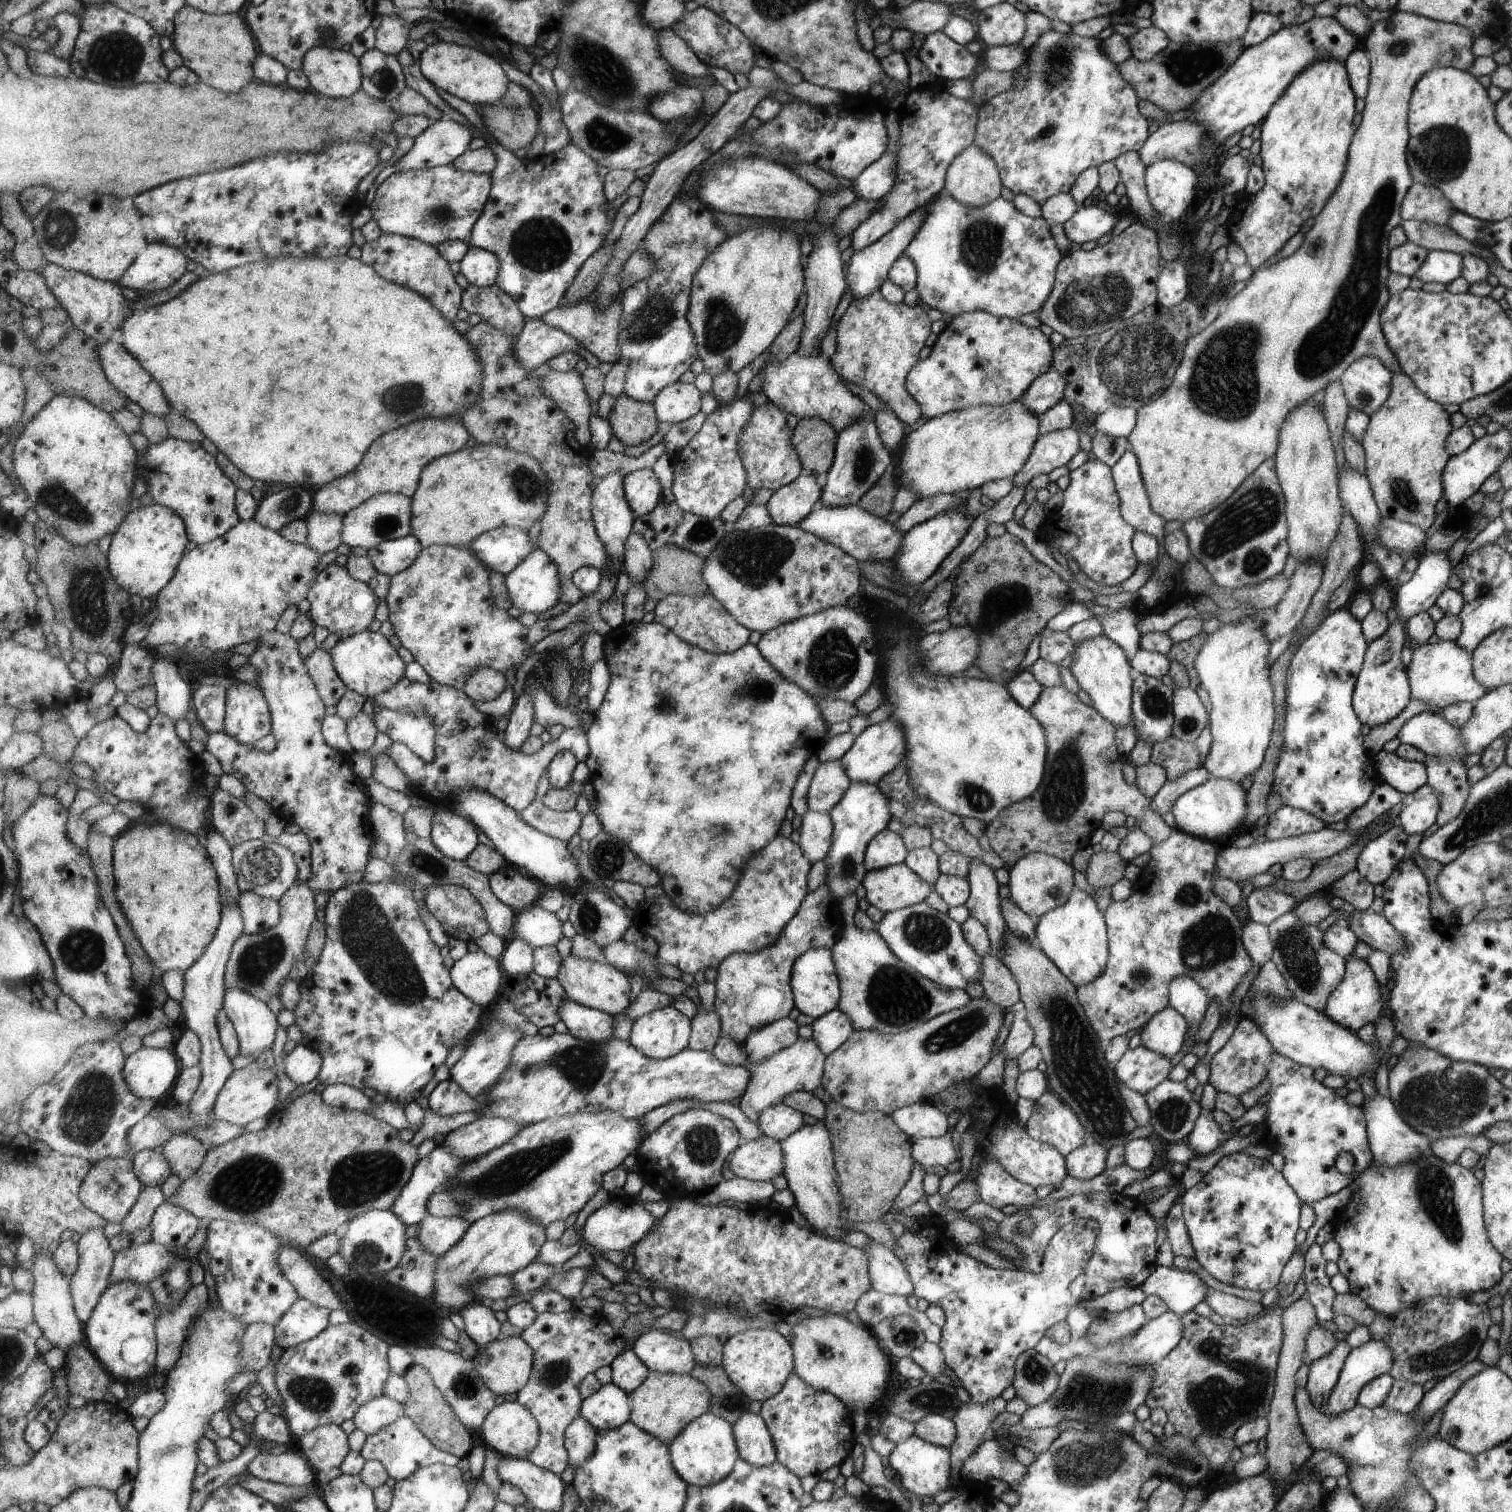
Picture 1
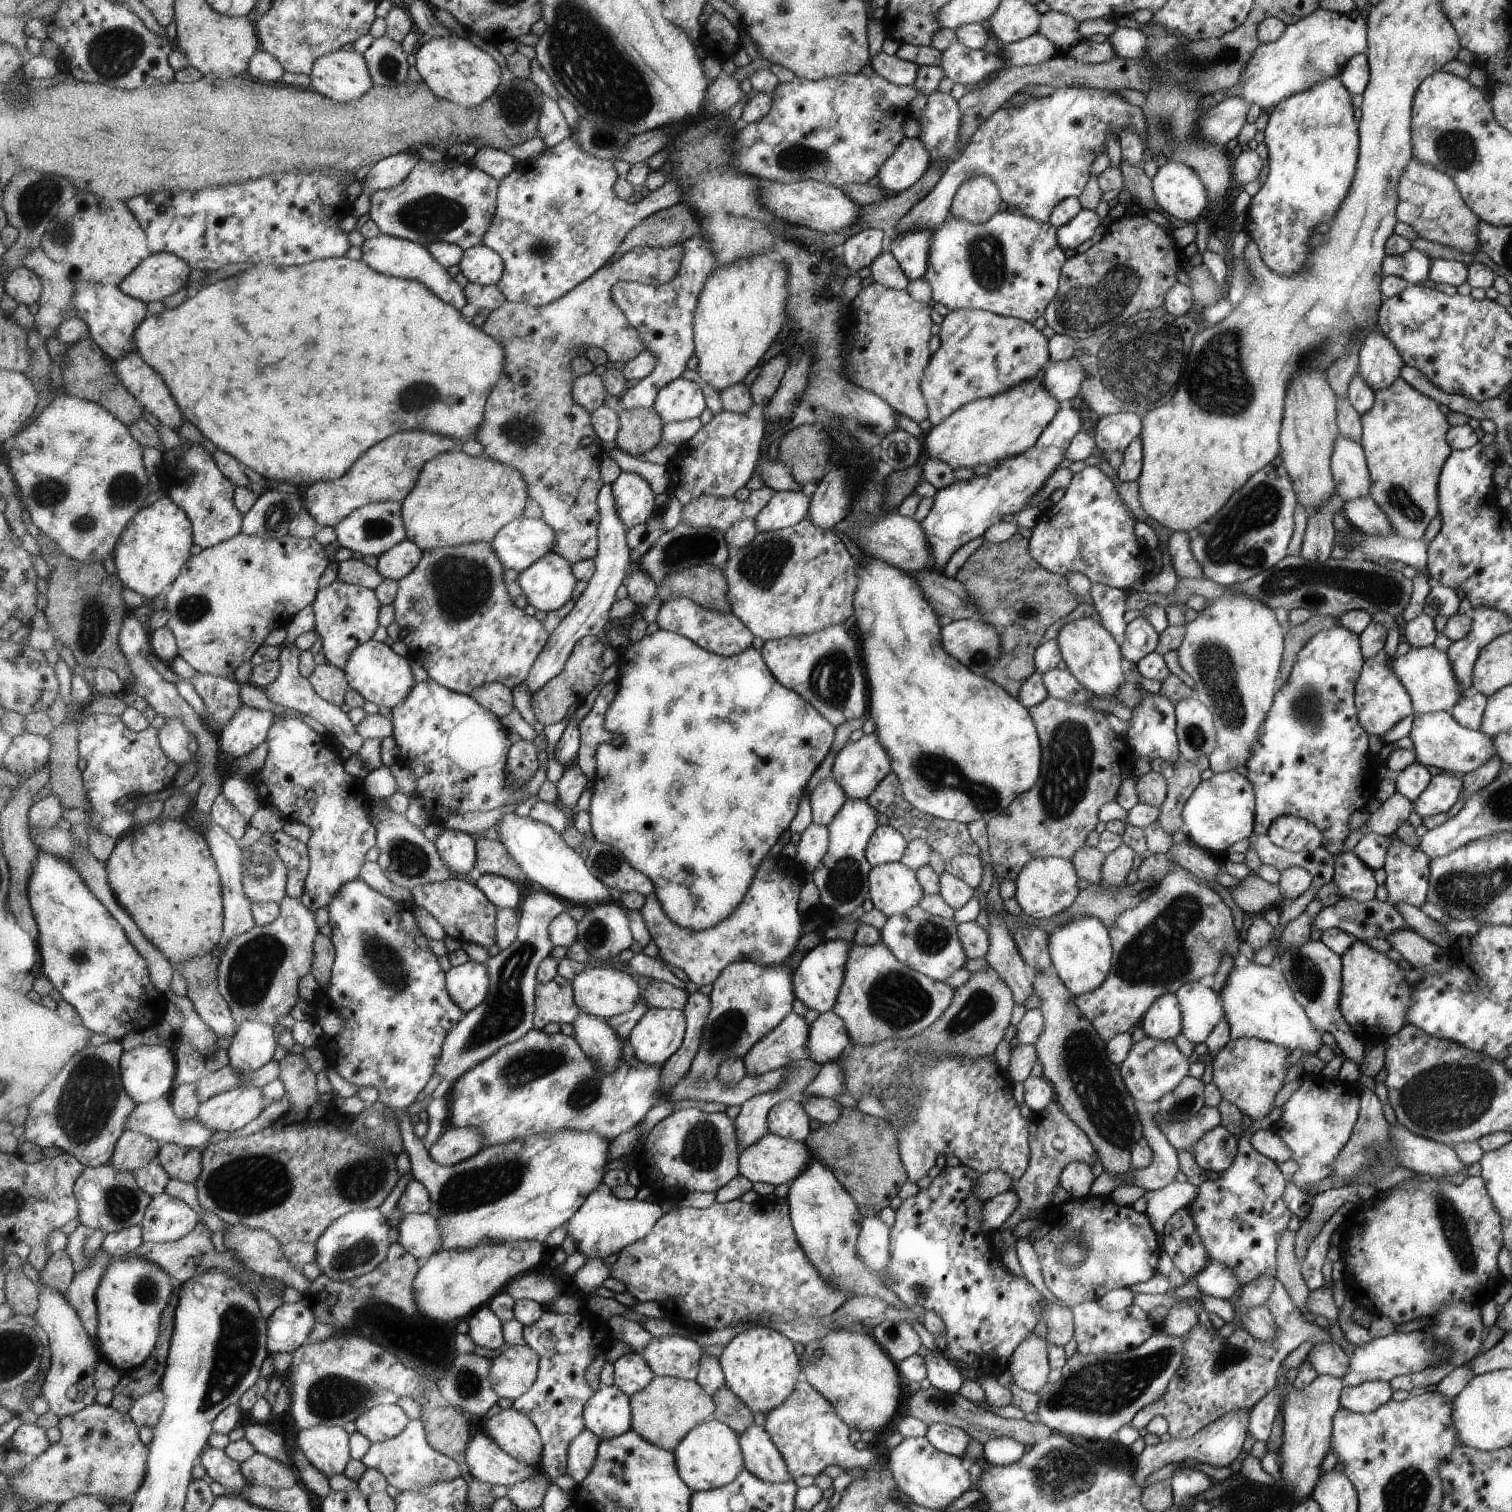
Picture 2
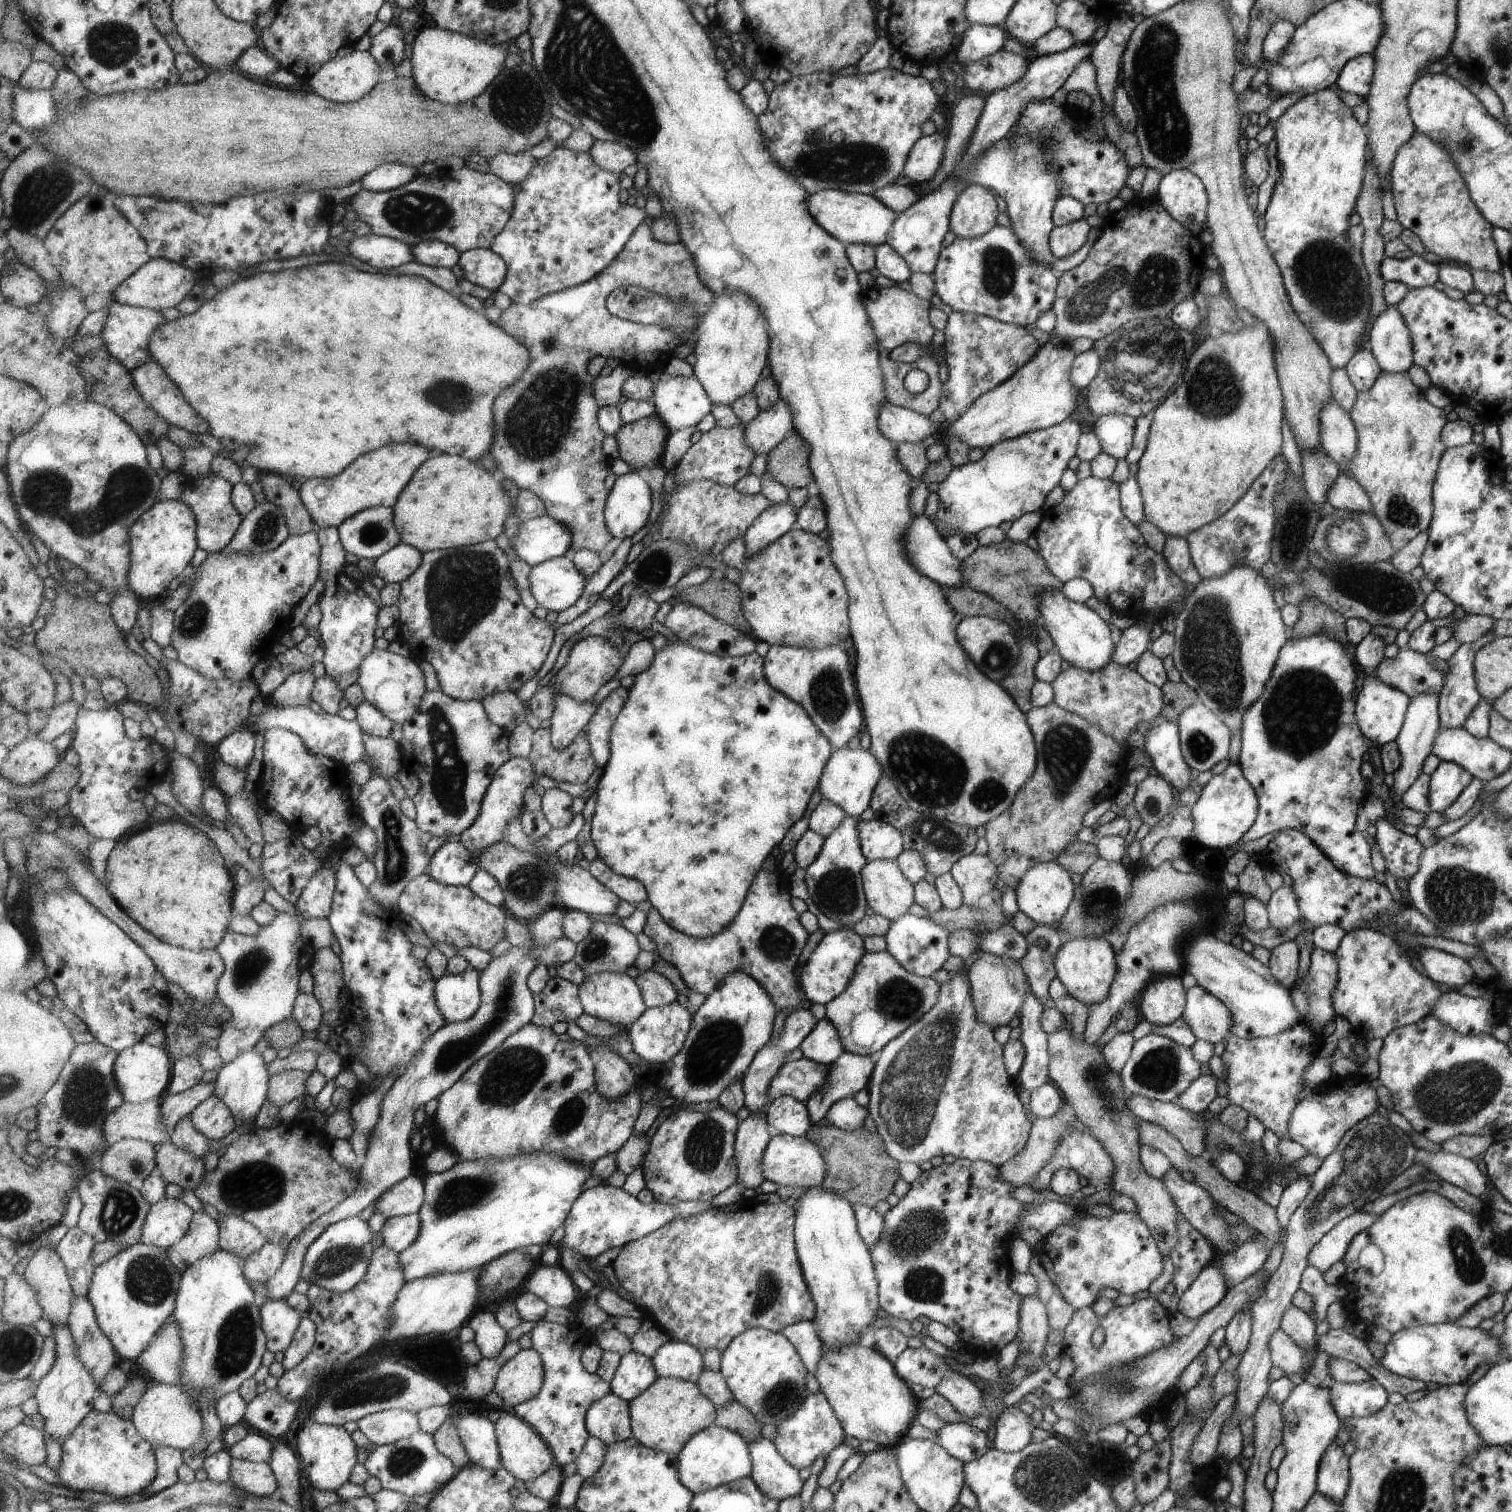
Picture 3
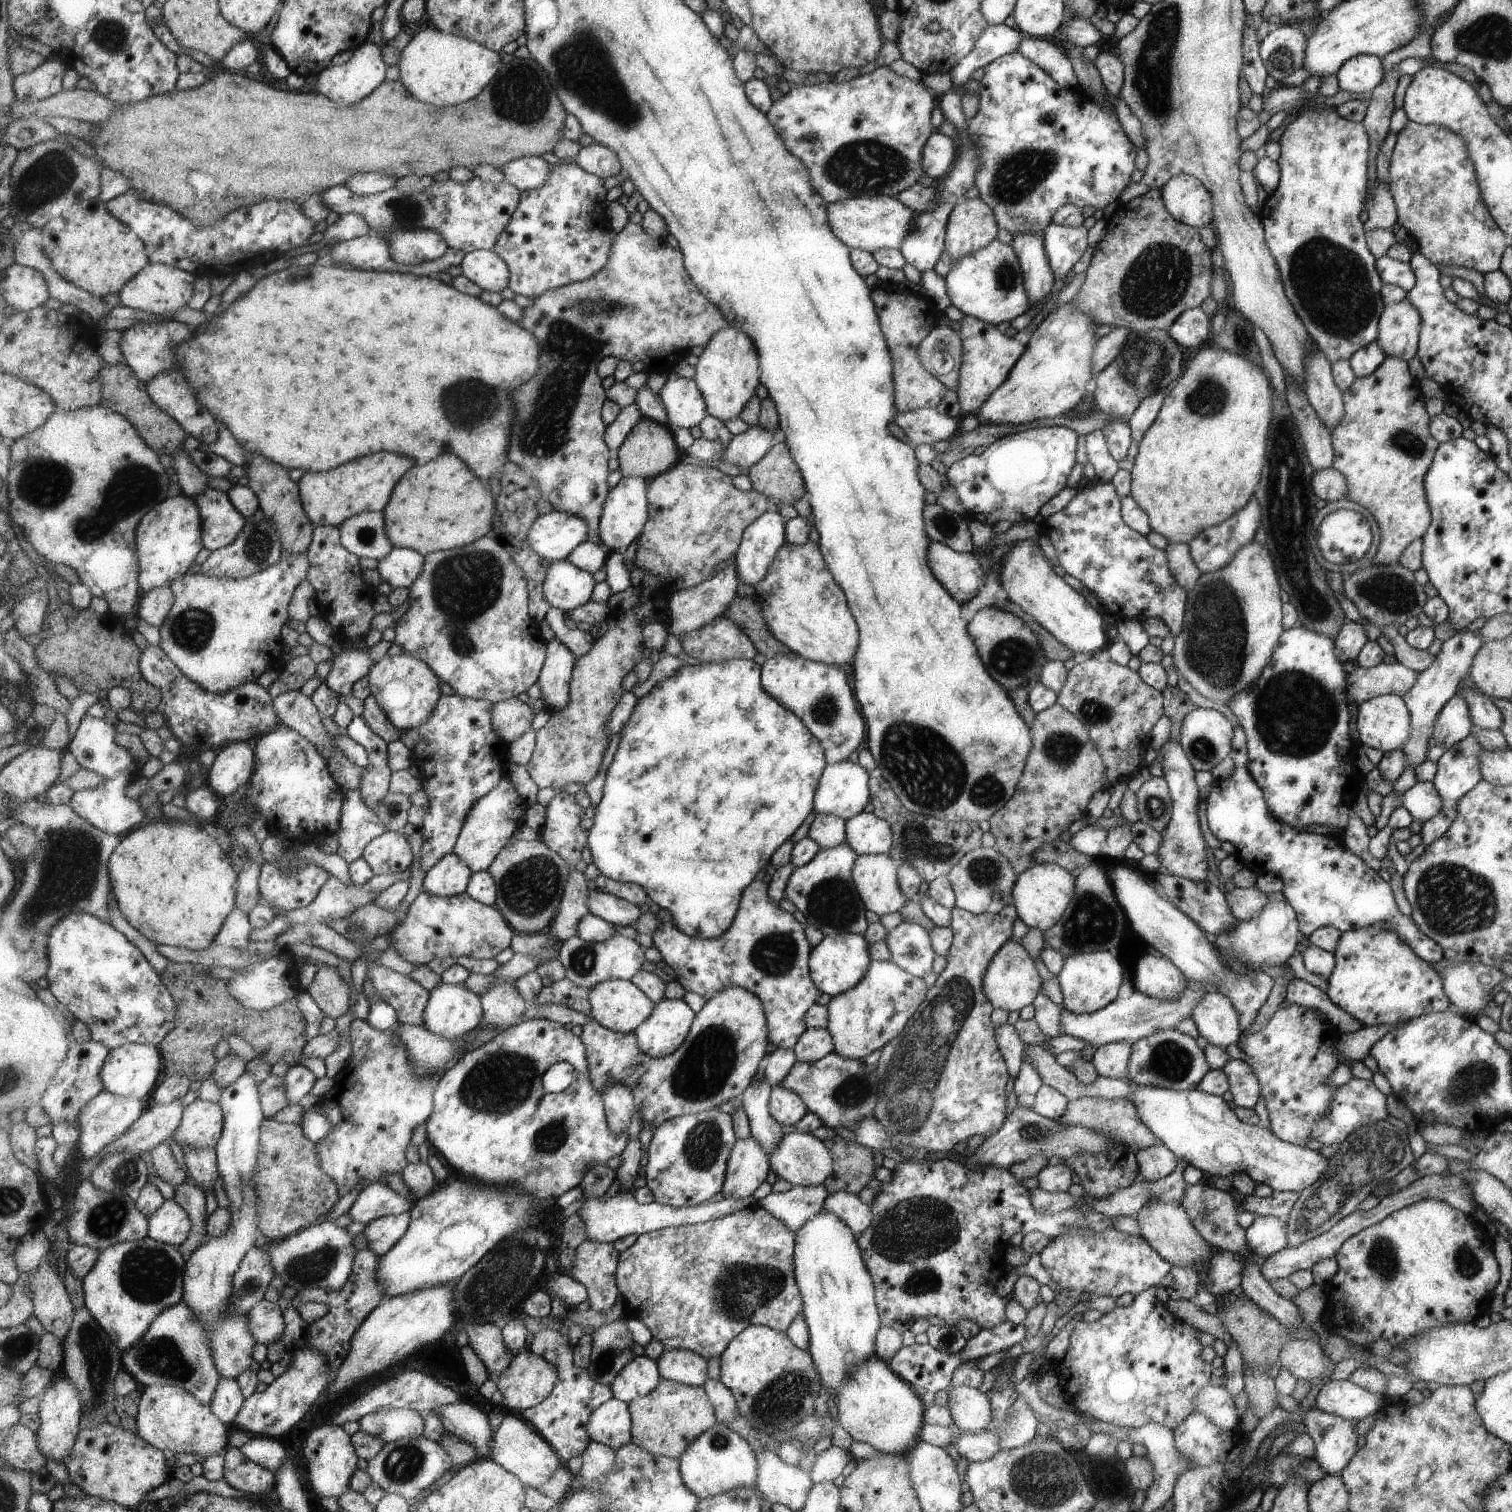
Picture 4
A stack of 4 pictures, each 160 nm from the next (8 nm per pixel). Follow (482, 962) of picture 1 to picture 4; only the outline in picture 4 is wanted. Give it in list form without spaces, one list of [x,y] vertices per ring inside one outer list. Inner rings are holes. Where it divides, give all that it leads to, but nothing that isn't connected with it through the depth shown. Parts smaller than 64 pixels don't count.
[[[443,983],[430,994],[423,1024],[429,1032],[457,1039],[482,1024],[483,998],[463,985]]]

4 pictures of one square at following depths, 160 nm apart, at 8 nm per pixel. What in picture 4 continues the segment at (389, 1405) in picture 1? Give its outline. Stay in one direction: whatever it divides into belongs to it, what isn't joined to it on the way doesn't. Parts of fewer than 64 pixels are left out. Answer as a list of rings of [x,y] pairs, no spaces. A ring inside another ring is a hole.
[[[382,1409],[366,1414],[359,1424],[363,1431],[382,1436],[387,1443],[405,1437],[418,1439],[425,1432],[424,1414],[415,1409]]]

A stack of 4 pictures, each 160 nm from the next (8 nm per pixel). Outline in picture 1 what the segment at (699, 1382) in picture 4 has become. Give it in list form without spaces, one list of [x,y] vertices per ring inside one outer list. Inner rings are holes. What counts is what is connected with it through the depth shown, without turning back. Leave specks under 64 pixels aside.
[[[649,1330],[638,1337],[633,1350],[650,1371],[690,1374],[697,1364],[691,1341],[681,1331]]]

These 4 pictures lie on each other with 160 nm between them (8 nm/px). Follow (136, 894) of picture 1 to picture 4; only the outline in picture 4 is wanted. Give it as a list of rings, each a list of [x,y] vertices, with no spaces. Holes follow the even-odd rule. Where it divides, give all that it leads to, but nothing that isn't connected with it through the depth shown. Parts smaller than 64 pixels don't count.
[[[169,819],[135,828],[110,858],[113,896],[126,920],[156,945],[173,945],[200,951],[214,944],[223,923],[236,908],[238,872],[222,844],[196,822]]]

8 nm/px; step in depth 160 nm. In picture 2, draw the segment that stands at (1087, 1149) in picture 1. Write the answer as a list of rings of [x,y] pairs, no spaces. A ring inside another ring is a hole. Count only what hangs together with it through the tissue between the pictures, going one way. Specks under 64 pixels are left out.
[[[1069,1161],[1058,1176],[1058,1186],[1067,1191],[1073,1199],[1085,1199],[1089,1196],[1093,1182],[1091,1167],[1081,1161]]]

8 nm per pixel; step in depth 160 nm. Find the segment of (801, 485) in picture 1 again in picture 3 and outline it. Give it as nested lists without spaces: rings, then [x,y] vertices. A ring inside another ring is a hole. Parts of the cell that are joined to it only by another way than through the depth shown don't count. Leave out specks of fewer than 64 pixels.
[[[789,502],[772,504],[748,528],[744,539],[746,542],[746,560],[770,547],[793,528],[797,509]]]

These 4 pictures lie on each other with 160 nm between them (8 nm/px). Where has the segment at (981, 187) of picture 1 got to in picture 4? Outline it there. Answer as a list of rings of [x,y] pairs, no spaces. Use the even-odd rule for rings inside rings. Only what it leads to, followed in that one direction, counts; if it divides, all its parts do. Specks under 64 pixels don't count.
[[[962,197],[948,214],[944,248],[955,263],[966,255],[986,247],[997,234],[994,213],[979,198]]]

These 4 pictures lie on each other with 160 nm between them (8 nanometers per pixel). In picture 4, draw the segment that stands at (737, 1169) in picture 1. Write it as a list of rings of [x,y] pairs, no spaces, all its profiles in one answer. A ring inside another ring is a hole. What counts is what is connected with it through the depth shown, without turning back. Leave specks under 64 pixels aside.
[[[790,1130],[770,1156],[773,1172],[791,1186],[812,1187],[831,1174],[830,1149],[810,1133]]]

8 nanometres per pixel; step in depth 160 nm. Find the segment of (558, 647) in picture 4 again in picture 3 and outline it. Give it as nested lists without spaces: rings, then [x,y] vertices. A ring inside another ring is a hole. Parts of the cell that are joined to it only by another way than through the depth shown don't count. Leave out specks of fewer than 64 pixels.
[[[617,676],[598,692],[593,701],[586,703],[571,698],[571,695],[557,693],[555,695],[556,707],[549,727],[552,729],[555,748],[567,748],[579,733],[584,732],[598,706],[620,686],[621,676]]]

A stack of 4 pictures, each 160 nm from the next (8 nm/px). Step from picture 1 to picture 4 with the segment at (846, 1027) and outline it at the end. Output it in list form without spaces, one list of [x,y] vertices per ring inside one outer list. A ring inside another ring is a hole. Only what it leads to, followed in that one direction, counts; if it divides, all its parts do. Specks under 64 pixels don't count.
[[[806,1028],[792,1048],[796,1060],[802,1063],[815,1062],[833,1050],[833,1041],[826,1028]]]

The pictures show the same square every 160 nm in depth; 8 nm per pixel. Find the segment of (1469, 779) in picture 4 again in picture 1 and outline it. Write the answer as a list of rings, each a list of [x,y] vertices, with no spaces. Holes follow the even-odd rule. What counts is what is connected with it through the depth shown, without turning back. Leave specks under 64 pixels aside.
[[[1424,785],[1402,797],[1396,820],[1405,836],[1422,834],[1431,826],[1439,811],[1439,801],[1433,788]]]

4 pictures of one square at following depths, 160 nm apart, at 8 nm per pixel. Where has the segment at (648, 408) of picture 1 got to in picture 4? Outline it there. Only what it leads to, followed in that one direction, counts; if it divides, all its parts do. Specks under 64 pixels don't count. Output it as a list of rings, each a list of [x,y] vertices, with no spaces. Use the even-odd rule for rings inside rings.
[[[644,416],[631,430],[631,434],[625,439],[623,446],[617,452],[620,459],[620,471],[625,477],[654,480],[675,468],[679,462],[682,462],[683,454],[674,433],[667,425]]]

